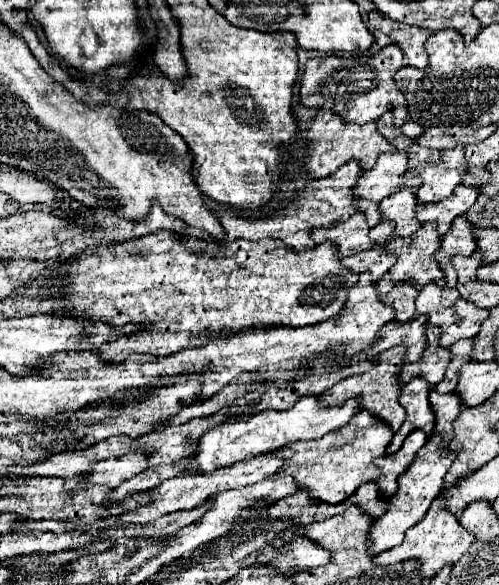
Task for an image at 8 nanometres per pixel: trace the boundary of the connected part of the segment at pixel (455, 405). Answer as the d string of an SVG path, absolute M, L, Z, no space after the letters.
M430 391L430 405L436 413L434 431L444 433L444 441L450 443L452 441L452 423L464 409L464 401L460 399L460 395L454 395L454 393L440 395L438 391Z

